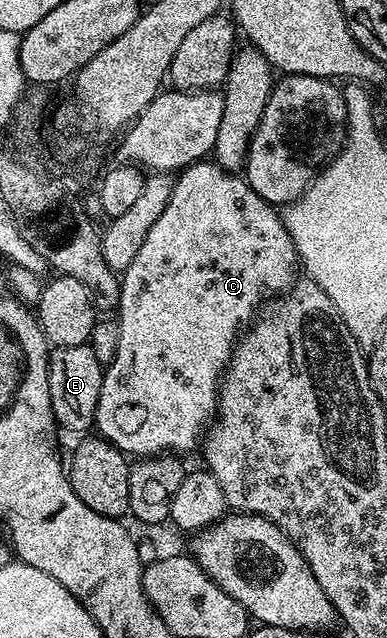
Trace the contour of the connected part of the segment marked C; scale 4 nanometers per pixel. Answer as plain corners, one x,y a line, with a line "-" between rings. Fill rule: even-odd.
212,159
195,161
188,168
179,170
178,176
172,183
170,203
166,203
166,209
162,211
162,215
158,215
154,227
150,227
142,247
138,247
138,255
134,255
134,263
130,263
130,267
126,267
120,277
118,351
114,351
114,359
104,370
102,391
98,395
96,408
95,432
132,459
168,454
185,455
184,453
190,452
195,445
197,448
202,434
209,428
210,422
218,412
220,386
224,370
232,360
232,350
236,348
242,333
240,324
243,321
251,322
257,316
261,308
260,300
267,293
279,294
281,291
291,290
298,280
296,269
298,273
296,247
292,242
290,231
286,231
283,216
278,212
277,206
271,205
269,201
262,199
262,195
258,195
258,191
251,189
243,176
222,168

